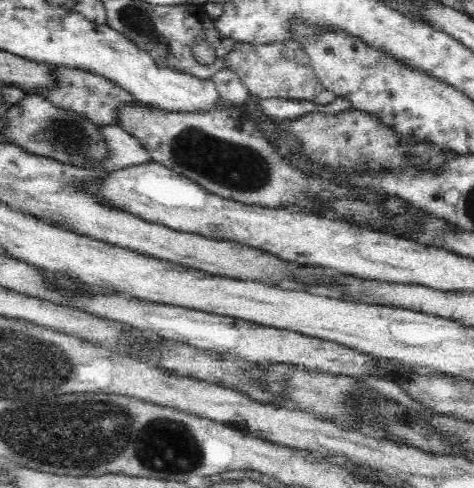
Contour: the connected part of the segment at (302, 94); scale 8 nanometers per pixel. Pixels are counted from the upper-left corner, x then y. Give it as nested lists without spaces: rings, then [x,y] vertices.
[[[295,40],[271,42],[266,45],[234,42],[234,48],[223,58],[225,67],[235,70],[241,82],[248,88],[249,94],[259,99],[285,98],[293,100],[312,100],[317,104],[329,104],[335,100],[335,94],[327,90],[315,76],[311,59],[302,46]]]

